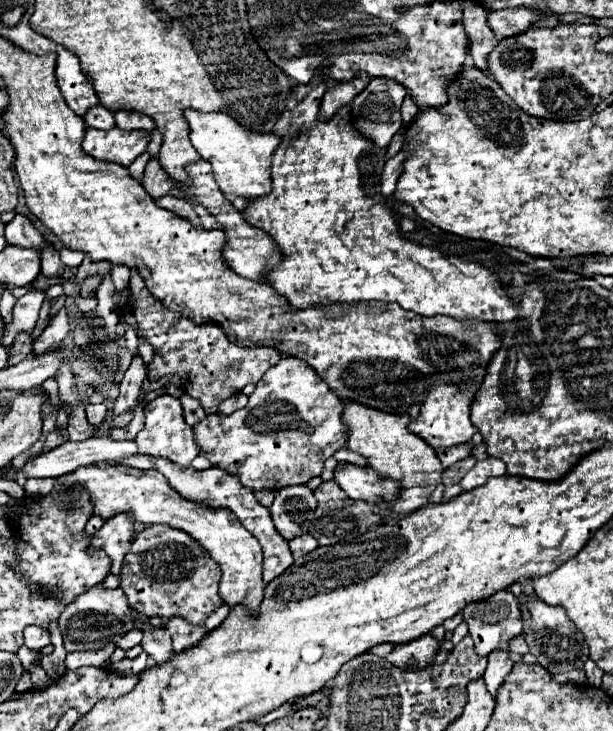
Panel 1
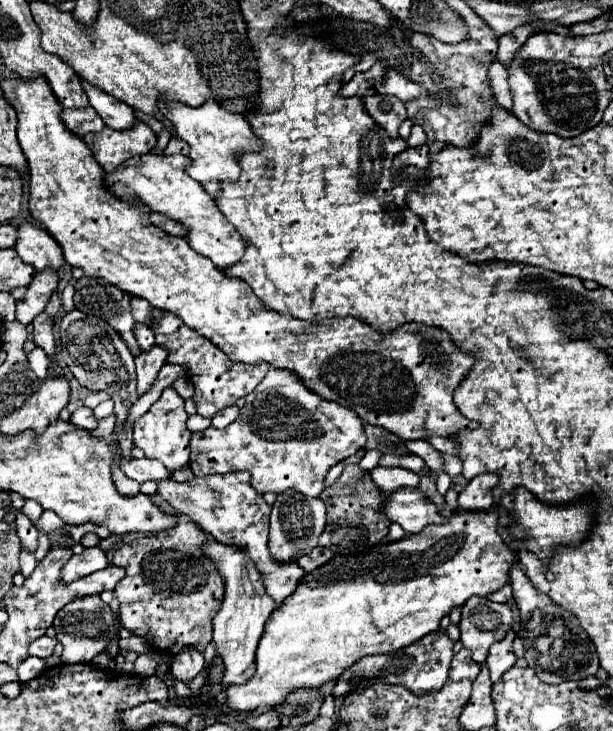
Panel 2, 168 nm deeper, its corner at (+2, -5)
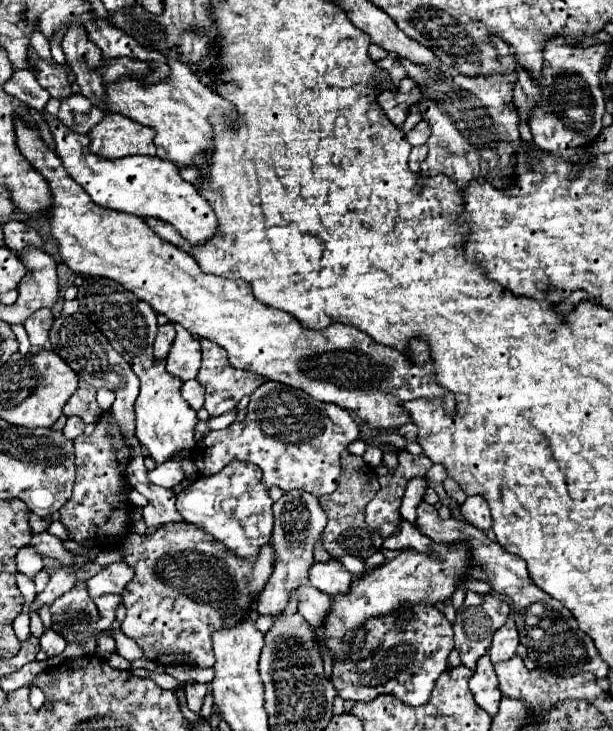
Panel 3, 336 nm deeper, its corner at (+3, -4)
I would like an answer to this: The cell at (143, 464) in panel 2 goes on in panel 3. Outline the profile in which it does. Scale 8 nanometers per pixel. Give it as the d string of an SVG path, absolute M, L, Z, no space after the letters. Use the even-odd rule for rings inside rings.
M168 460L168 464L158 464L154 470L148 470L148 480L164 488L174 488L184 480L184 470L178 460Z

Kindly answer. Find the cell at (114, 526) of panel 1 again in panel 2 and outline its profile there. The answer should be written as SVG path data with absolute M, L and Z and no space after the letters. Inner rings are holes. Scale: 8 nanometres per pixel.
M91 547L91 549L83 549L83 553L73 555L61 569L61 581L71 583L77 581L79 577L85 577L89 573L95 573L99 569L105 569L107 563L107 553L103 553L99 547Z

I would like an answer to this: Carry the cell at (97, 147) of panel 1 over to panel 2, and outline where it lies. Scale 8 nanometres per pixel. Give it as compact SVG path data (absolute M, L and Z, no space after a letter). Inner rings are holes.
M137 121L133 127L123 131L105 127L99 133L85 135L83 141L105 173L111 173L111 169L117 169L127 159L153 151L157 145L157 135L143 121Z

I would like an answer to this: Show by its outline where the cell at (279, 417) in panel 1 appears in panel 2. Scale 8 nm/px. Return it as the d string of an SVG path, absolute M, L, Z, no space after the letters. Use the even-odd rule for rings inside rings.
M269 369L267 377L257 385L257 389L247 395L247 403L241 409L239 417L225 429L209 427L191 437L191 463L189 467L197 477L213 473L231 473L231 471L249 471L253 475L251 485L259 493L283 493L285 489L301 491L311 497L319 497L325 489L325 477L333 465L355 455L365 447L363 421L353 413L353 409L333 405L333 401L321 401L315 393L309 393L293 373L281 369Z

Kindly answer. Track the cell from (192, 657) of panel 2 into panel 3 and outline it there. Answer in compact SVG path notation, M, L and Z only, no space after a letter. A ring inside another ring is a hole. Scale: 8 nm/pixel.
M188 682L184 690L186 690L186 704L188 704L188 708L190 708L192 712L200 714L202 700L204 700L204 696L206 696L208 690L206 690L206 688L200 688L198 682Z

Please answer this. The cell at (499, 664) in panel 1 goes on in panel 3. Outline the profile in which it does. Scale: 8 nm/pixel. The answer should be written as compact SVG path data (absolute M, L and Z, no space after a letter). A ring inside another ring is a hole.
M508 620L500 630L496 630L496 636L492 636L492 648L490 648L490 660L492 664L500 664L516 656L518 646L518 630L514 620Z

